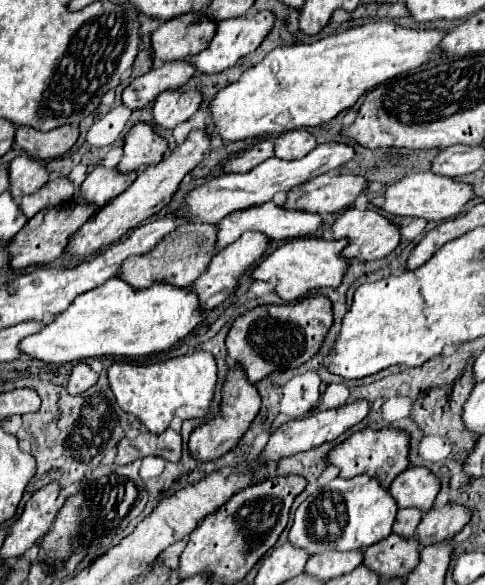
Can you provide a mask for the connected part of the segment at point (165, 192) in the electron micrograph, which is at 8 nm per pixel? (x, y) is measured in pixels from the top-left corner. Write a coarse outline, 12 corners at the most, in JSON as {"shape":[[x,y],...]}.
{"shape":[[206,129],[144,169],[70,241],[74,257],[162,211],[210,147]]}

